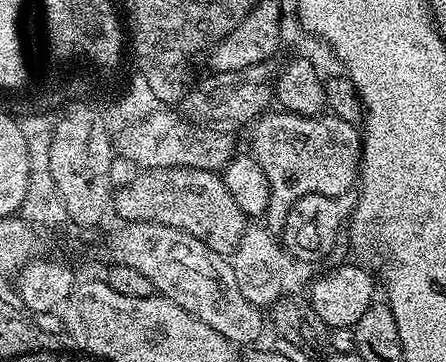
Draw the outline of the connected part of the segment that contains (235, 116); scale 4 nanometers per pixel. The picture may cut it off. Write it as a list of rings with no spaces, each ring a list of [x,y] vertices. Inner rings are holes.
[[[275,58],[248,65],[245,69],[213,72],[202,83],[197,82],[185,96],[183,110],[191,117],[212,121],[214,125],[249,124],[262,115],[273,102],[278,63]]]

